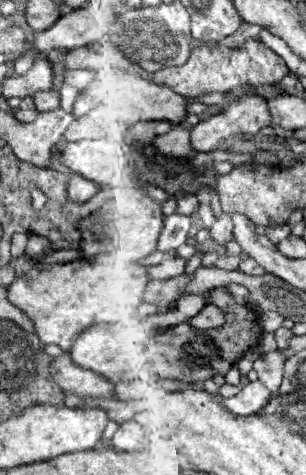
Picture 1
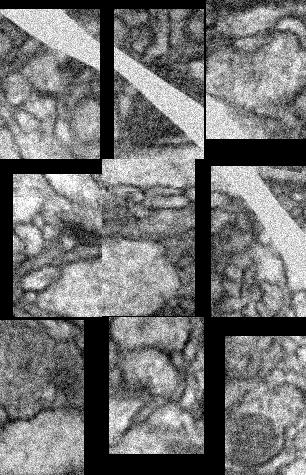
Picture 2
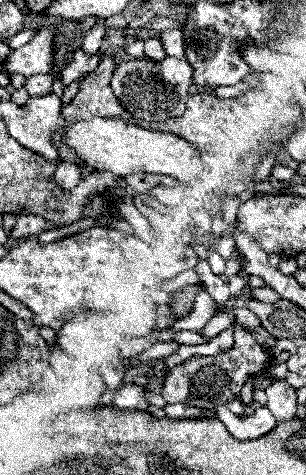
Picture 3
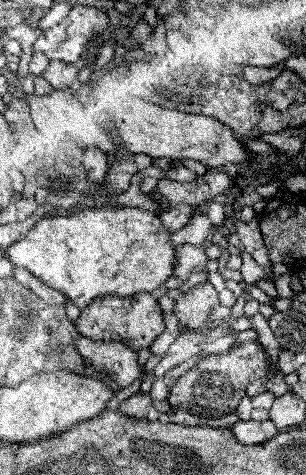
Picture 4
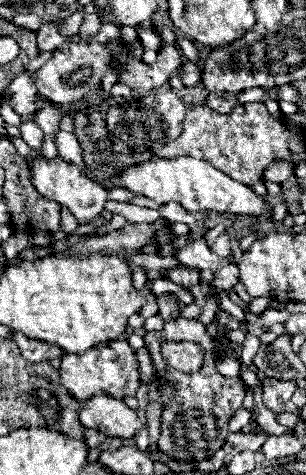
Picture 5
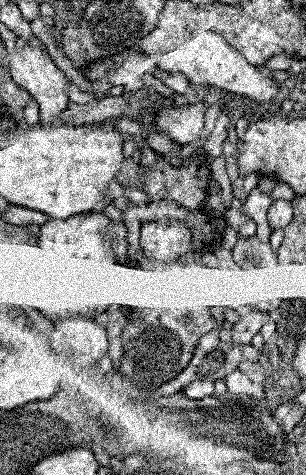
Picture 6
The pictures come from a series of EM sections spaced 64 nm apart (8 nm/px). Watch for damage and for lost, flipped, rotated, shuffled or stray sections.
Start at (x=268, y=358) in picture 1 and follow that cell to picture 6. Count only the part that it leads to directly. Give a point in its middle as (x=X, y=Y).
(x=239, y=385)

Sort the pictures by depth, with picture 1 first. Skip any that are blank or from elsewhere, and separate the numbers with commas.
1, 3, 4, 2, 5, 6

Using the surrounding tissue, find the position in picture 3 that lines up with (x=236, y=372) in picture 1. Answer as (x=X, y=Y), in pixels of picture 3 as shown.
(x=248, y=400)

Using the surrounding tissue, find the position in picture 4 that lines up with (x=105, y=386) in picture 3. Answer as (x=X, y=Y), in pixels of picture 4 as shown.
(x=114, y=391)

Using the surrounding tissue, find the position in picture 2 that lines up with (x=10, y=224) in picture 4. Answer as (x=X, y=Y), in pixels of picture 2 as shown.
(x=42, y=270)

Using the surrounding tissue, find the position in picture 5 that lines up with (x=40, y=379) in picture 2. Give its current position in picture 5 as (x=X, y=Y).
(x=13, y=398)

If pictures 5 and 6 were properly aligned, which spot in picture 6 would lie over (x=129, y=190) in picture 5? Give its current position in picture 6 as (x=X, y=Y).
(x=98, y=82)

